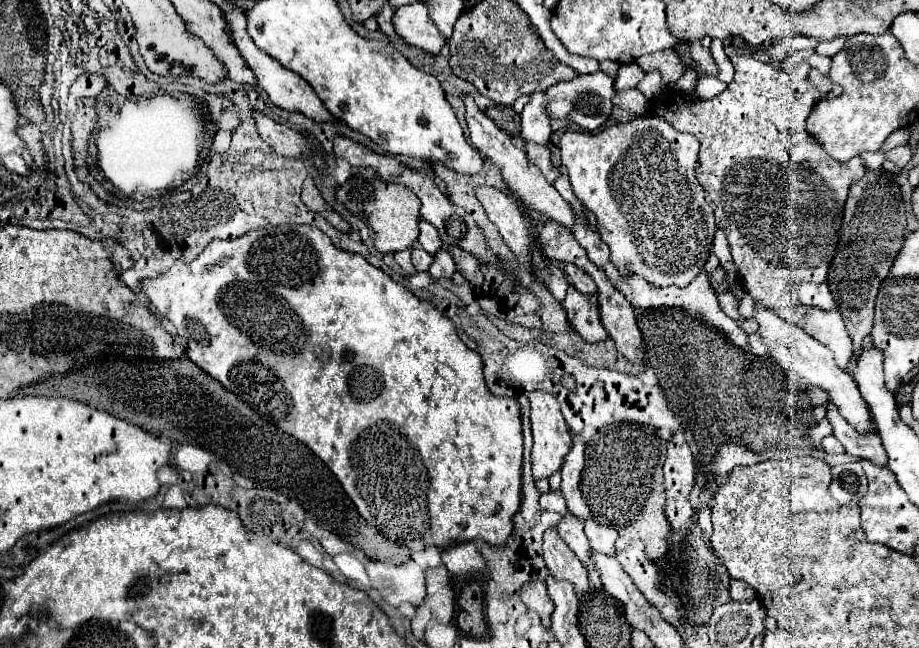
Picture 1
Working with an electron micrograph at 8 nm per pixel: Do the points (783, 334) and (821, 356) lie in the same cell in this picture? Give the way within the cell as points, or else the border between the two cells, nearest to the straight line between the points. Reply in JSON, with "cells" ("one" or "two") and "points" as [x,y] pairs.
{"cells":"one","points":[[803,338]]}

